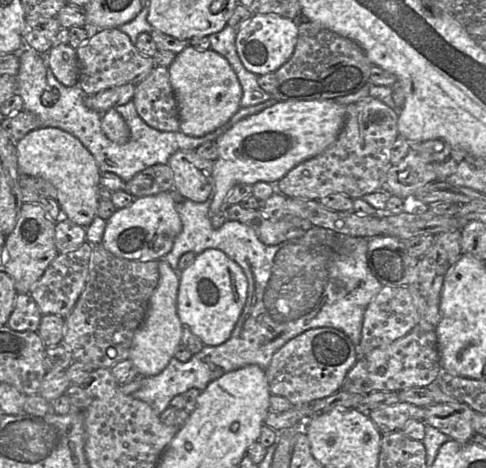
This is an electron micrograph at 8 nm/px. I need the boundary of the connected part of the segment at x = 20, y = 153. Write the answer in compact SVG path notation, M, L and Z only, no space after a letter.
M40 127L17 141L16 151L20 174L50 181L57 189L57 202L62 214L75 224L87 228L97 216L101 171L80 140L59 128Z

